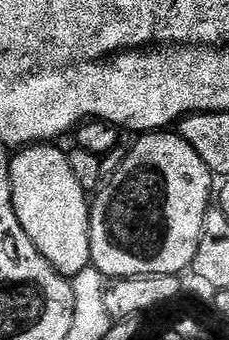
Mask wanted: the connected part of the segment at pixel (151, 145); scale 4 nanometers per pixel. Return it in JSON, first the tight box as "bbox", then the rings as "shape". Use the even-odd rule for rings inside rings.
{"bbox":[91,130,213,278],"shape":[[[160,130],[157,132],[148,132],[140,135],[135,145],[127,148],[127,157],[125,162],[121,162],[121,166],[111,177],[94,193],[91,205],[91,264],[107,278],[118,278],[121,276],[148,276],[149,274],[173,274],[179,276],[183,271],[190,269],[195,262],[195,255],[199,249],[201,242],[201,234],[205,226],[205,218],[213,207],[213,184],[211,188],[211,180],[213,174],[209,170],[209,166],[205,166],[205,162],[201,162],[201,154],[197,154],[197,150],[193,150],[193,146],[189,146],[189,142],[185,142],[174,131]]]}

